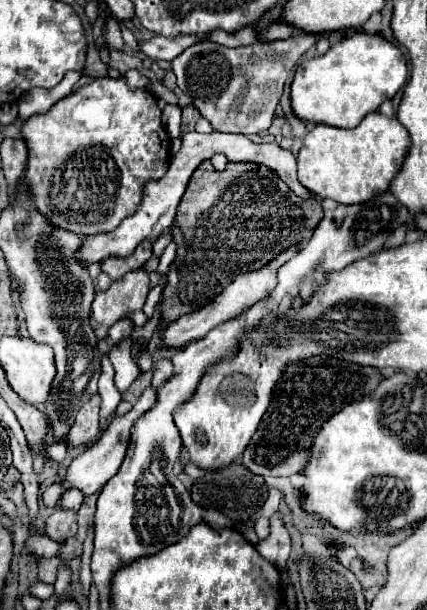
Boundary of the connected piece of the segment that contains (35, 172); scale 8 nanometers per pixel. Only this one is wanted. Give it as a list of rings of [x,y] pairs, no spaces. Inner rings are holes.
[[[125,77],[93,79],[89,85],[59,99],[47,113],[29,117],[21,133],[29,151],[23,179],[31,187],[35,209],[47,223],[77,235],[113,231],[125,217],[135,213],[143,185],[163,177],[169,167],[169,135],[163,129],[157,99],[147,89],[129,89]]]

